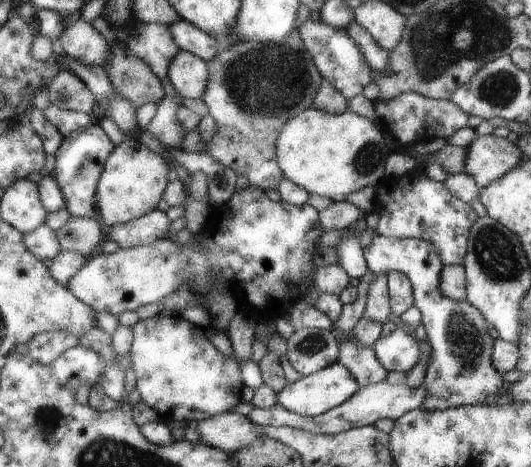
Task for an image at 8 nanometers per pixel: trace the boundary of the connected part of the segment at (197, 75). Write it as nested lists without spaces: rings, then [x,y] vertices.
[[[183,49],[169,63],[166,76],[182,99],[202,98],[210,77],[206,60]]]

